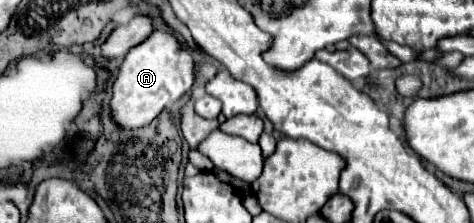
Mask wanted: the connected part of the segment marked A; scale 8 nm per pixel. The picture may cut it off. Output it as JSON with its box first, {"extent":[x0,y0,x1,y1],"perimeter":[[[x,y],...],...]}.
{"extent":[110,32,194,130],"perimeter":[[[152,32],[142,44],[134,46],[118,68],[118,76],[112,84],[110,116],[122,130],[138,130],[148,126],[166,102],[176,102],[184,92],[192,88],[194,82],[194,60],[186,48],[182,48],[174,34]]]}

